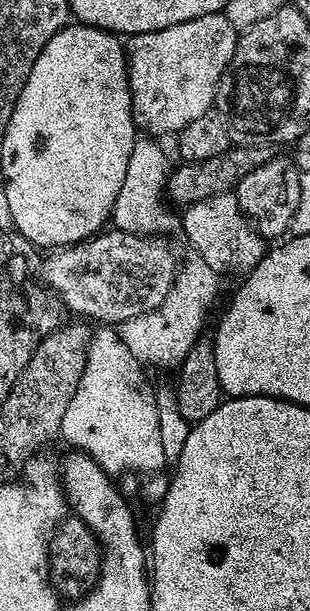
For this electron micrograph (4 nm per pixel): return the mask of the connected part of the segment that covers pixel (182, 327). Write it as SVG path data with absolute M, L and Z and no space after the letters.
M200 259L191 261L177 269L175 282L157 309L117 323L119 338L142 366L177 367L203 335L202 328L218 294L220 276Z

